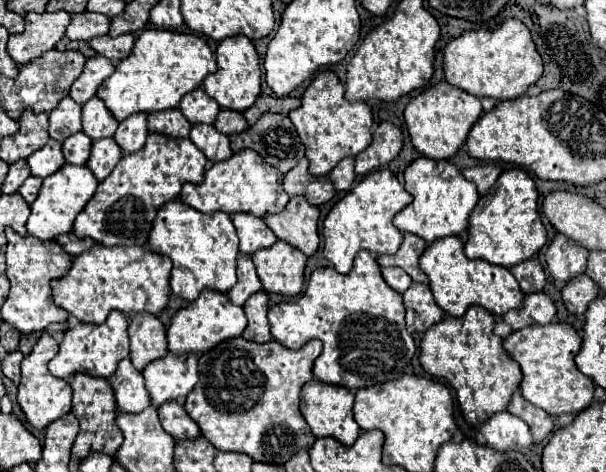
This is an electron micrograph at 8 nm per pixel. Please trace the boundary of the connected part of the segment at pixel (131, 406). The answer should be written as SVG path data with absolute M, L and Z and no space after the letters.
M129 358L119 362L119 368L113 376L113 392L115 392L115 404L119 412L137 414L147 406L151 406L143 376L139 370L135 370Z

